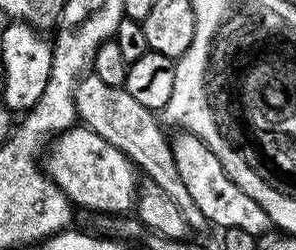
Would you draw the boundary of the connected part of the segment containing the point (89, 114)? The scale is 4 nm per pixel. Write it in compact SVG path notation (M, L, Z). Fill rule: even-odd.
M86 75L78 81L75 107L80 124L84 128L95 131L95 135L103 135L103 139L107 139L111 147L119 147L119 151L123 151L123 155L127 155L148 180L163 187L164 193L179 206L179 211L183 211L183 219L187 219L190 230L197 231L197 229L206 228L207 222L203 211L195 207L195 199L191 199L191 194L188 193L179 175L179 167L175 167L175 155L170 138L167 133L165 137L164 131L161 130L162 122L154 110L143 107L143 103L127 95L123 87L116 89L103 83L103 79L92 75Z

